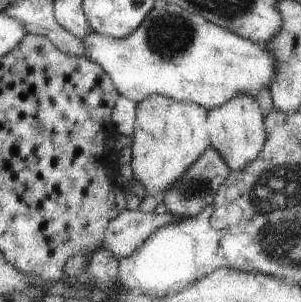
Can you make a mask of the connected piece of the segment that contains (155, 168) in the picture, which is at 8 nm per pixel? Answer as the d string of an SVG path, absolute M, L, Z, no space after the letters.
M164 95L144 97L136 105L135 130L132 141L131 166L136 179L147 194L160 196L180 179L186 169L211 145L208 110L196 103L174 101Z

